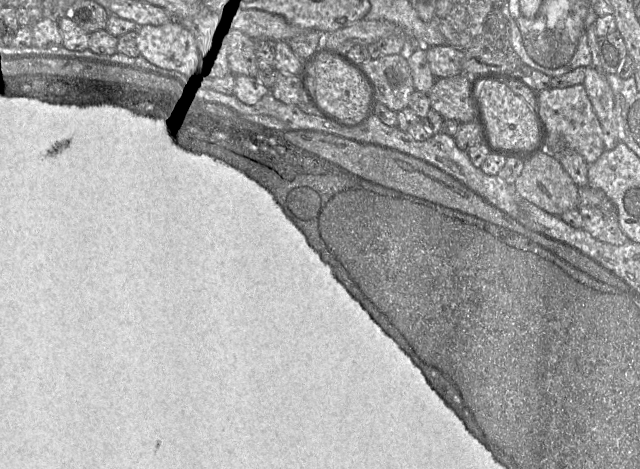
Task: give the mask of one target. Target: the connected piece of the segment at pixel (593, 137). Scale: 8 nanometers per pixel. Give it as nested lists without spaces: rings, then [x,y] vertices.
[[[583,84],[540,90],[538,100],[540,114],[549,133],[561,135],[588,164],[595,162],[601,156],[605,151],[603,131]]]

